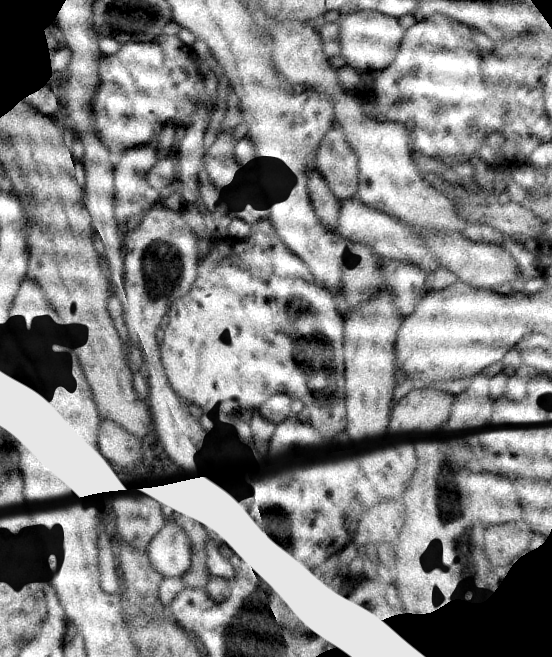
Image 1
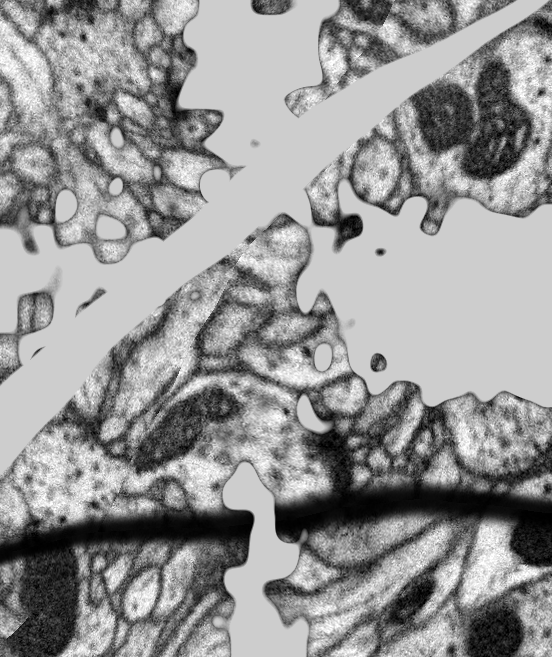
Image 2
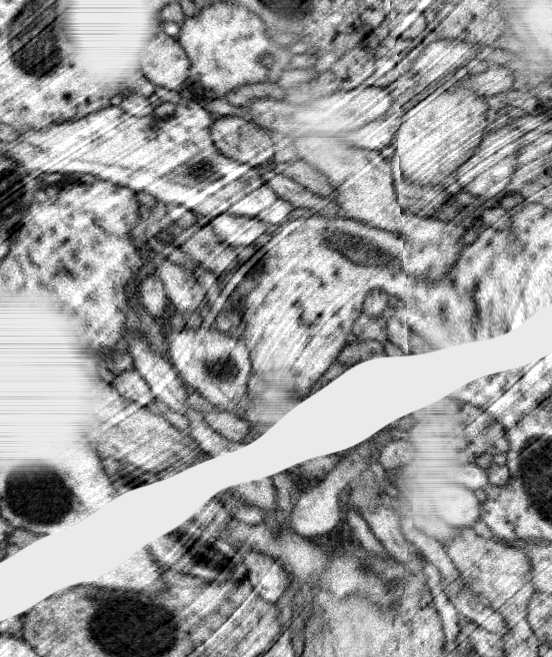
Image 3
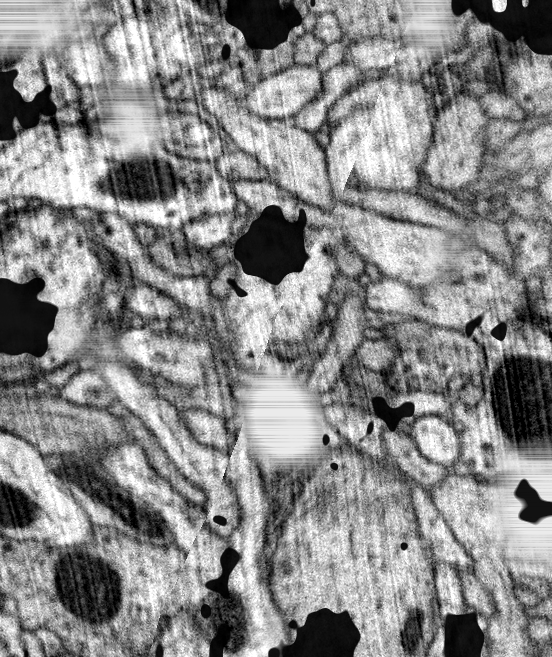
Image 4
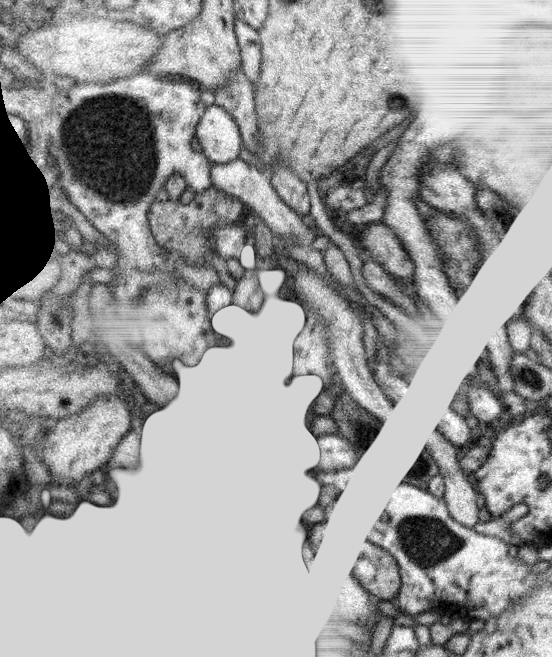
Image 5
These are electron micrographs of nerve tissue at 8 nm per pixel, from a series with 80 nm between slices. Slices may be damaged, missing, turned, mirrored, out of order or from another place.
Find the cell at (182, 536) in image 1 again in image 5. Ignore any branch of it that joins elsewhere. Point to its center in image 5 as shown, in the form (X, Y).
(221, 139)

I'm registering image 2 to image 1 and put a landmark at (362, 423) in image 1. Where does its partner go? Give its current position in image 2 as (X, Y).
(129, 415)

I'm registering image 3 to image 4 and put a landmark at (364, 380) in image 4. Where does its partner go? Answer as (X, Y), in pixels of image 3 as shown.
(394, 474)

